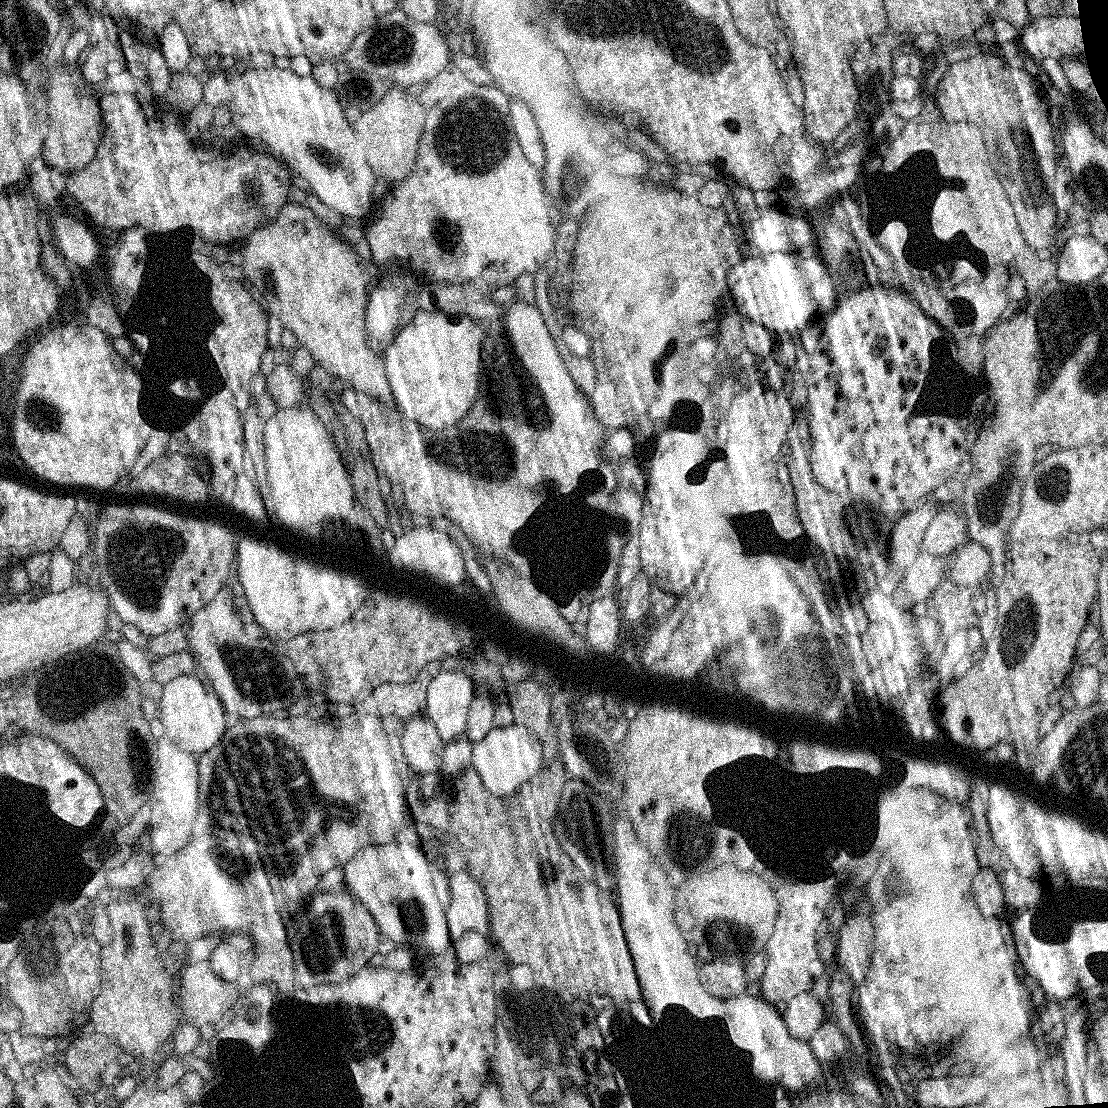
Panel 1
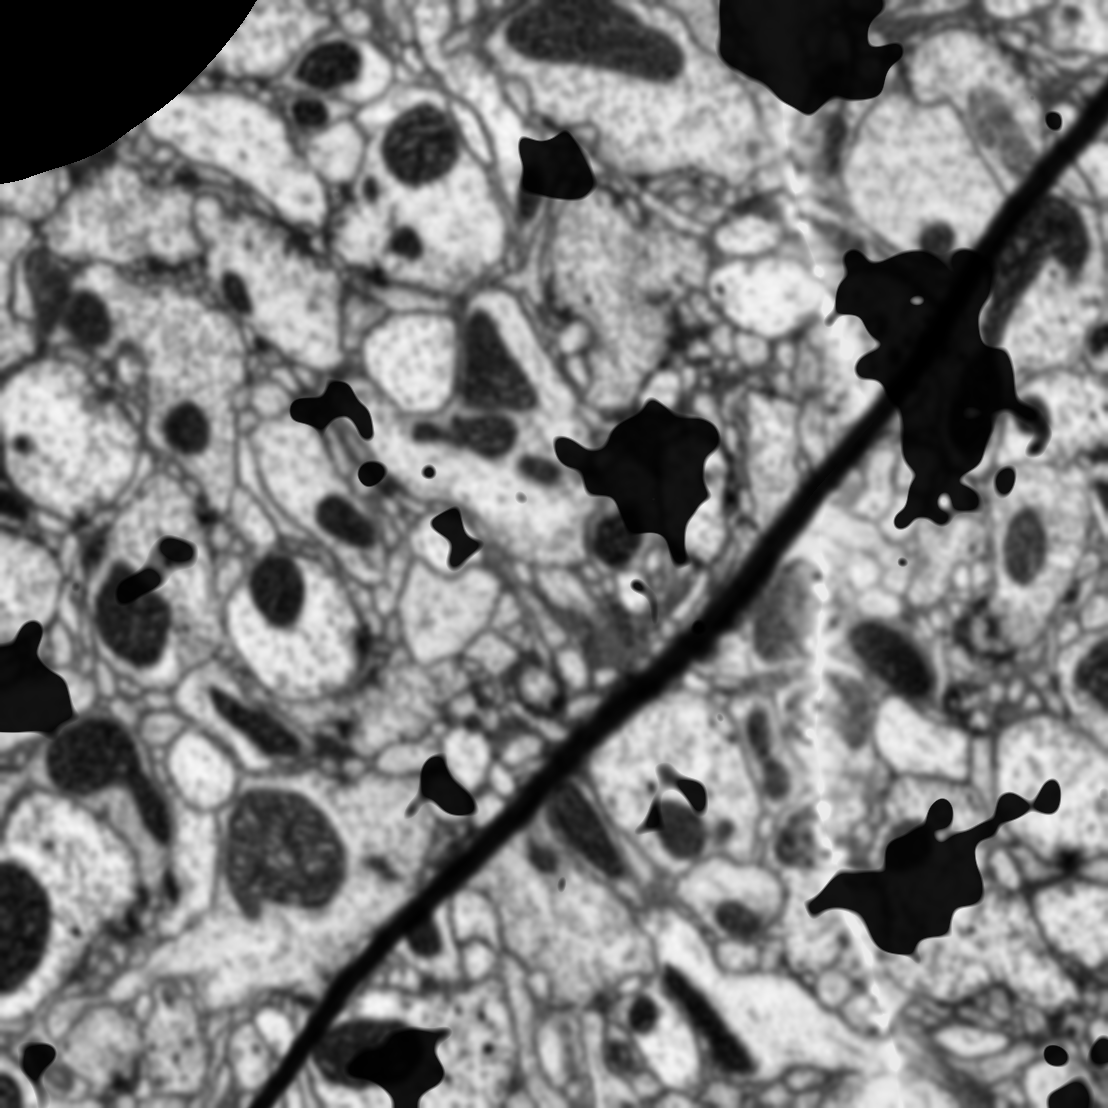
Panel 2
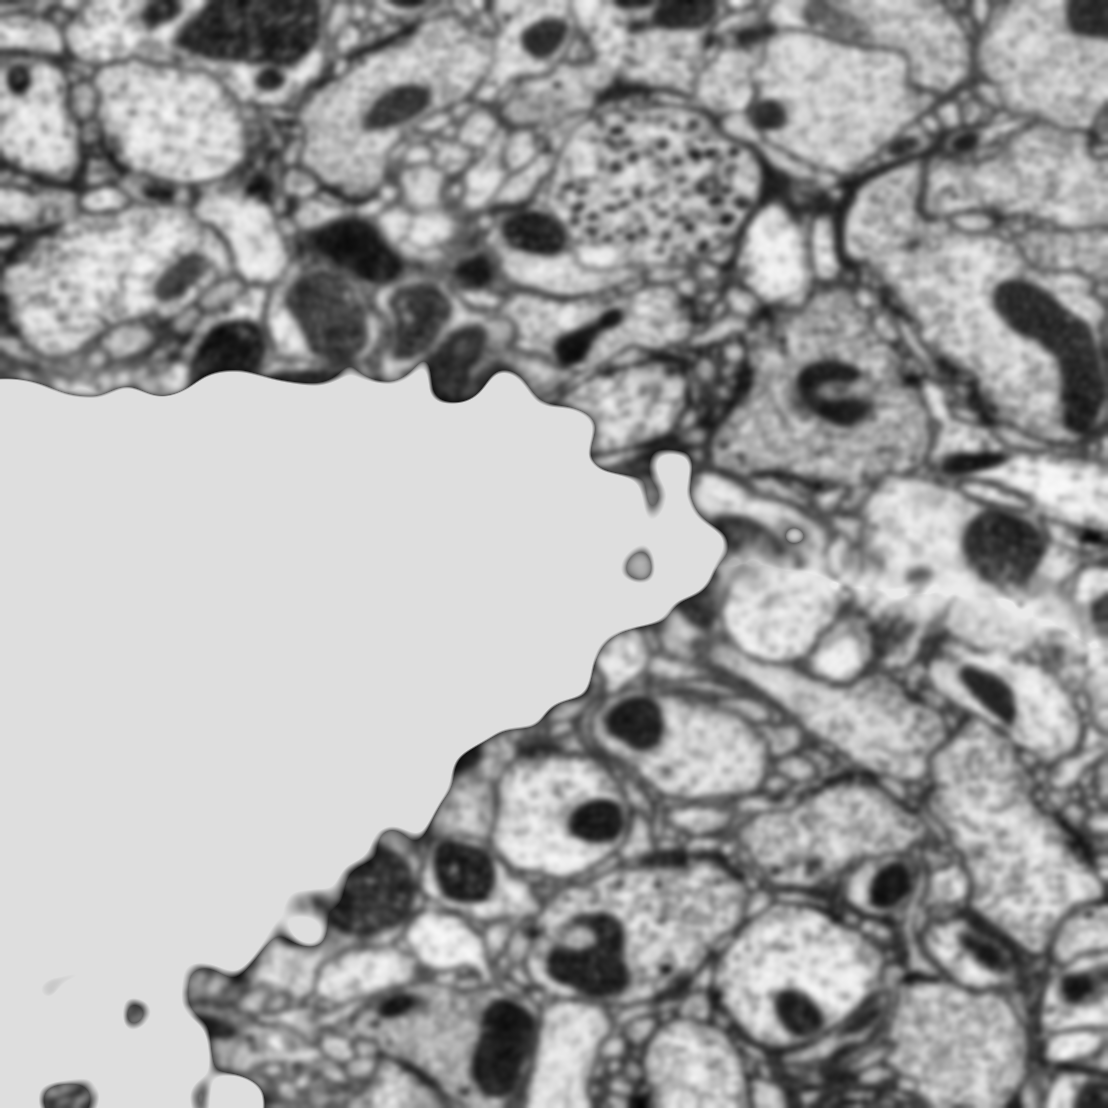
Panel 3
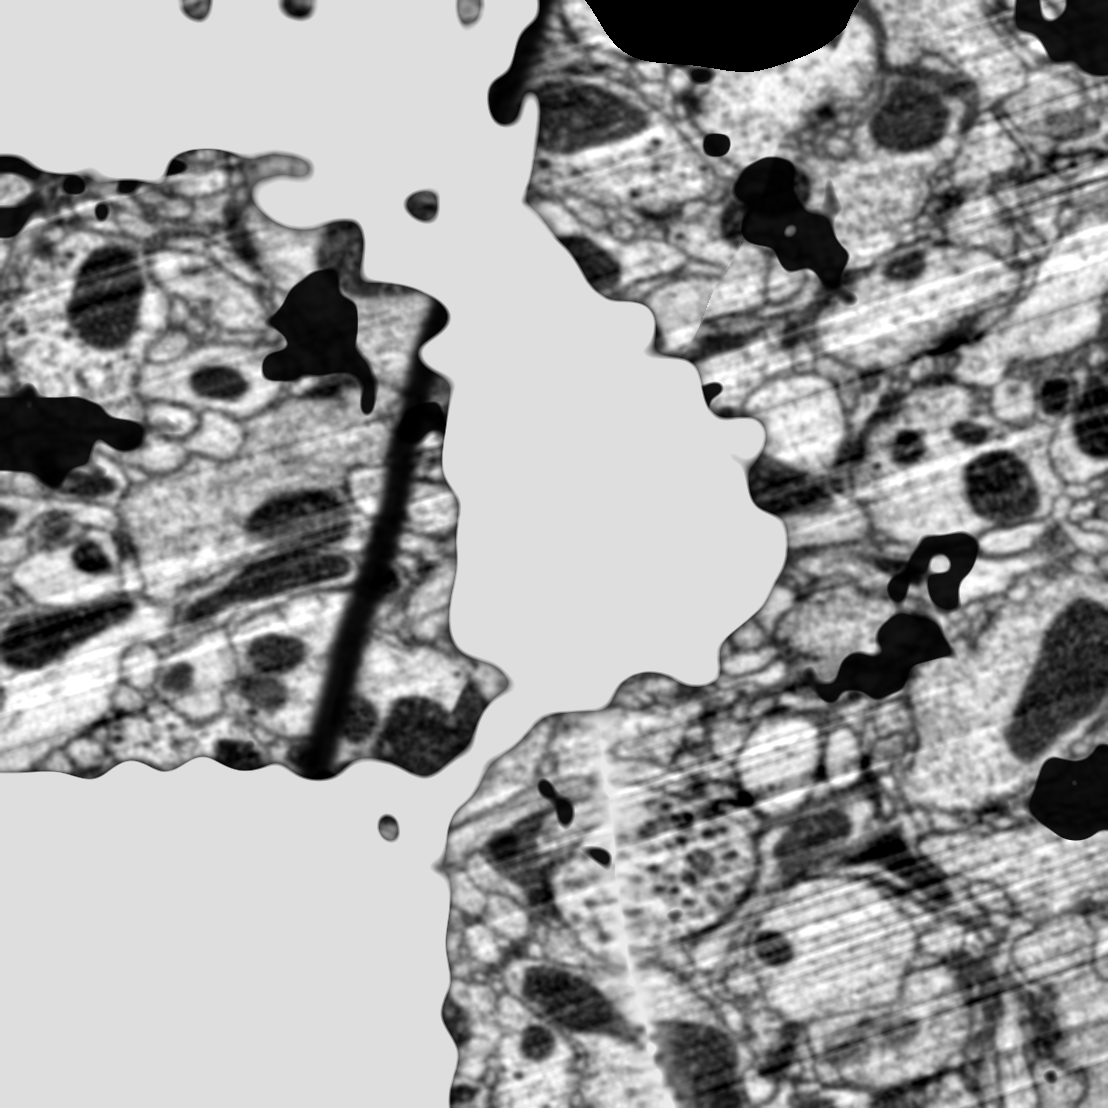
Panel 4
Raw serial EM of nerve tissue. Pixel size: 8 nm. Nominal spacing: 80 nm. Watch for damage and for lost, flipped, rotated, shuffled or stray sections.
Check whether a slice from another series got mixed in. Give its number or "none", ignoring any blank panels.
none

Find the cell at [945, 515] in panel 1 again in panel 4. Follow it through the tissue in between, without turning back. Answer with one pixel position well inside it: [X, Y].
[506, 917]

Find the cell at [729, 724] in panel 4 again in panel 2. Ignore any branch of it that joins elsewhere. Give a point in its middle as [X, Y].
[753, 351]

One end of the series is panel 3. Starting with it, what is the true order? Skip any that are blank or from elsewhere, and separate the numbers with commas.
3, 1, 2, 4

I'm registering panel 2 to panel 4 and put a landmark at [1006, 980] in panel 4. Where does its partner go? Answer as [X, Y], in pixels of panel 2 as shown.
[894, 7]

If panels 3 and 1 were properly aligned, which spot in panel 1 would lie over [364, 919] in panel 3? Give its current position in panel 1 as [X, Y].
[236, 792]

